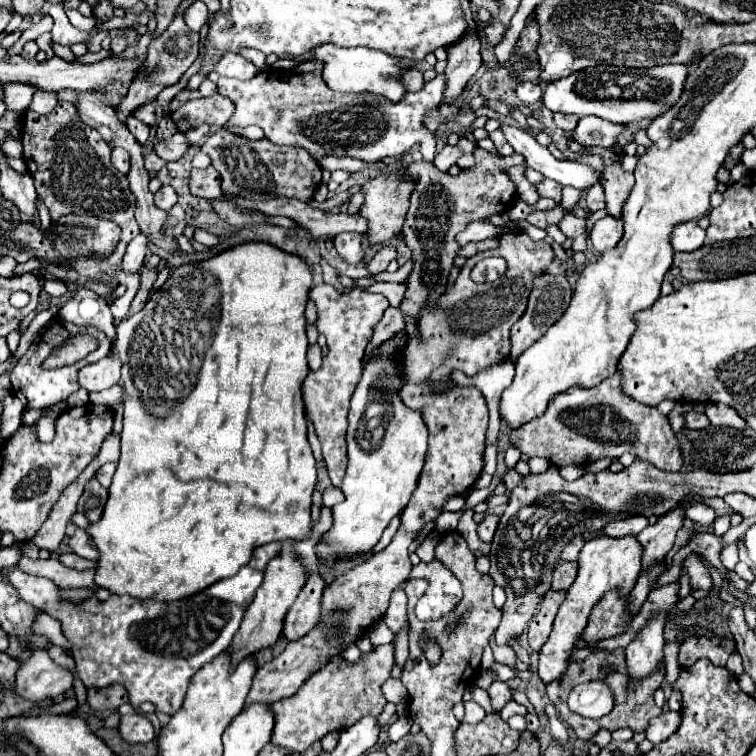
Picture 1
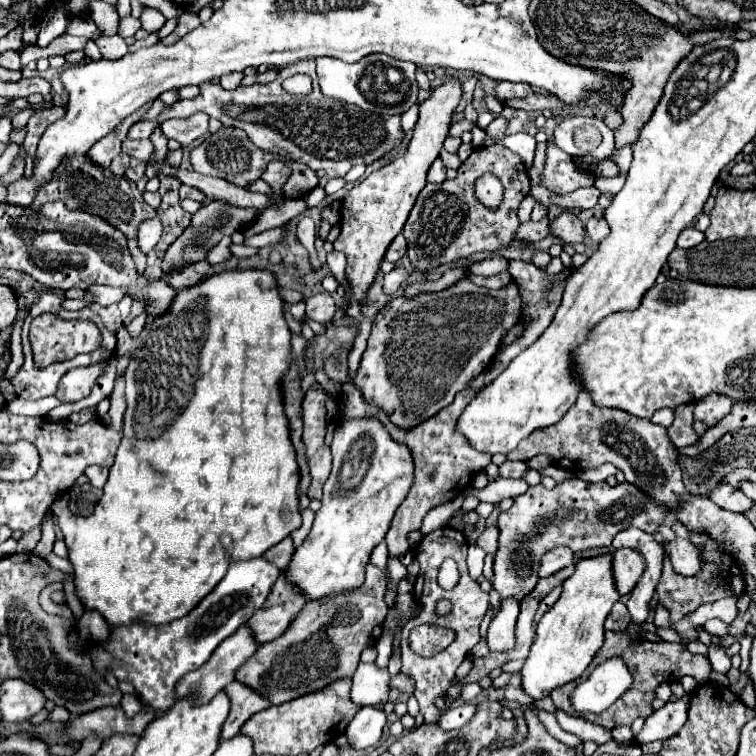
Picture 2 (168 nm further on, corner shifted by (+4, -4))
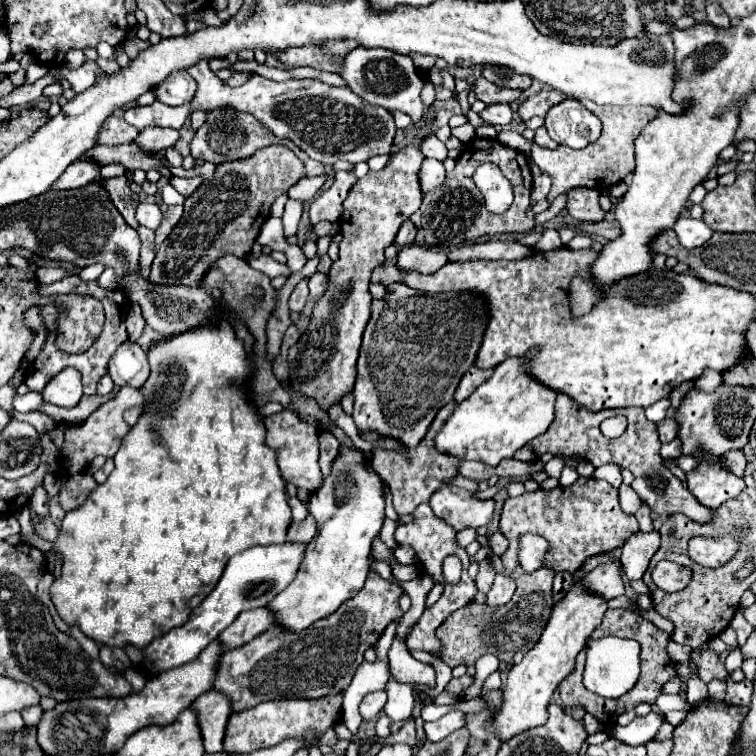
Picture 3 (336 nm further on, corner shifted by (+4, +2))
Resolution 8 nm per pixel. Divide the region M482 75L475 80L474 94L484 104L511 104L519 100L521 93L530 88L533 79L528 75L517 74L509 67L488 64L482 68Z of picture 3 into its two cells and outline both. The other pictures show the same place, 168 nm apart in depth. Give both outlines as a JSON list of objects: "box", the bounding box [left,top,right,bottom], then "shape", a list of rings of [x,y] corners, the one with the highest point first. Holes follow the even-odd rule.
[{"box":[482,64,533,93],"shape":[[[488,64],[482,68],[482,75],[491,84],[501,86],[501,88],[518,90],[521,93],[530,88],[533,79],[528,75],[517,74],[509,67],[497,67],[497,65]]]},{"box":[473,75,521,105],"shape":[[[481,75],[473,83],[473,91],[474,94],[476,94],[476,98],[482,100],[486,105],[497,103],[506,103],[510,105],[514,101],[519,100],[521,96],[520,91],[501,88],[501,86],[491,84],[490,81],[486,80],[486,78]]]}]

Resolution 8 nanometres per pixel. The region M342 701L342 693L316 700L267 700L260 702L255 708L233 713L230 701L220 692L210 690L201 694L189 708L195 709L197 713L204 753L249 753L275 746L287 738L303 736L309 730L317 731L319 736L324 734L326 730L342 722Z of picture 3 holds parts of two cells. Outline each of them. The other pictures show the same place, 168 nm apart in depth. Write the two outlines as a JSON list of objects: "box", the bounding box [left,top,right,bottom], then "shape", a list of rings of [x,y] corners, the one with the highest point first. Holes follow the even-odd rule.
[{"box":[189,690,233,753],"shape":[[[210,690],[201,694],[189,706],[197,713],[200,735],[203,737],[204,753],[223,752],[223,739],[228,717],[233,714],[230,701],[220,692]]]},{"box":[223,693,342,753],"shape":[[[342,693],[331,696],[323,696],[316,700],[270,700],[260,702],[255,708],[249,708],[243,712],[235,712],[228,717],[226,731],[223,739],[223,751],[227,753],[249,753],[260,750],[261,748],[269,748],[275,746],[287,738],[295,738],[303,736],[309,730],[317,731],[318,735],[324,734],[326,730],[333,728],[335,724],[342,722]]]}]

